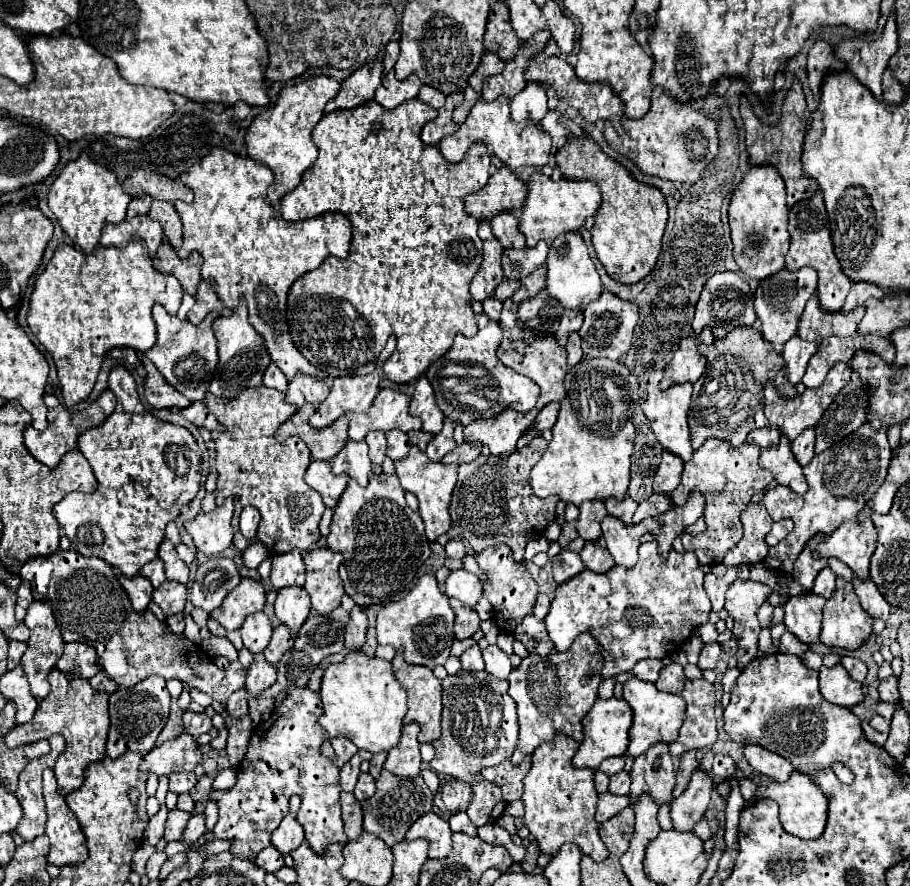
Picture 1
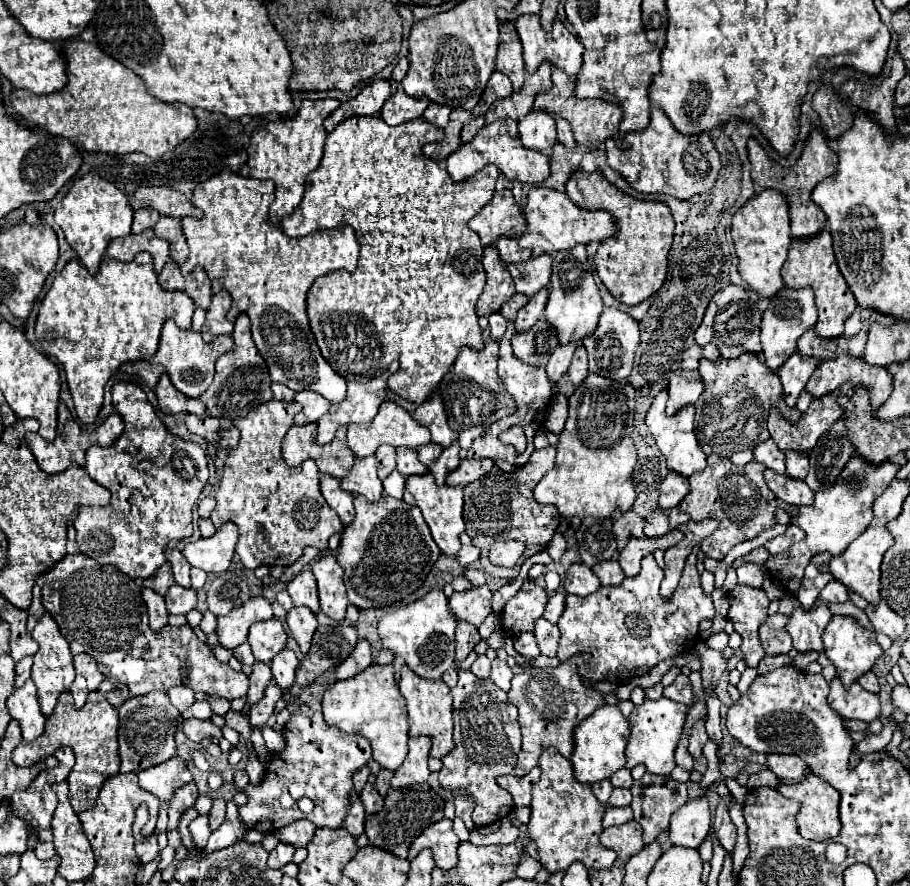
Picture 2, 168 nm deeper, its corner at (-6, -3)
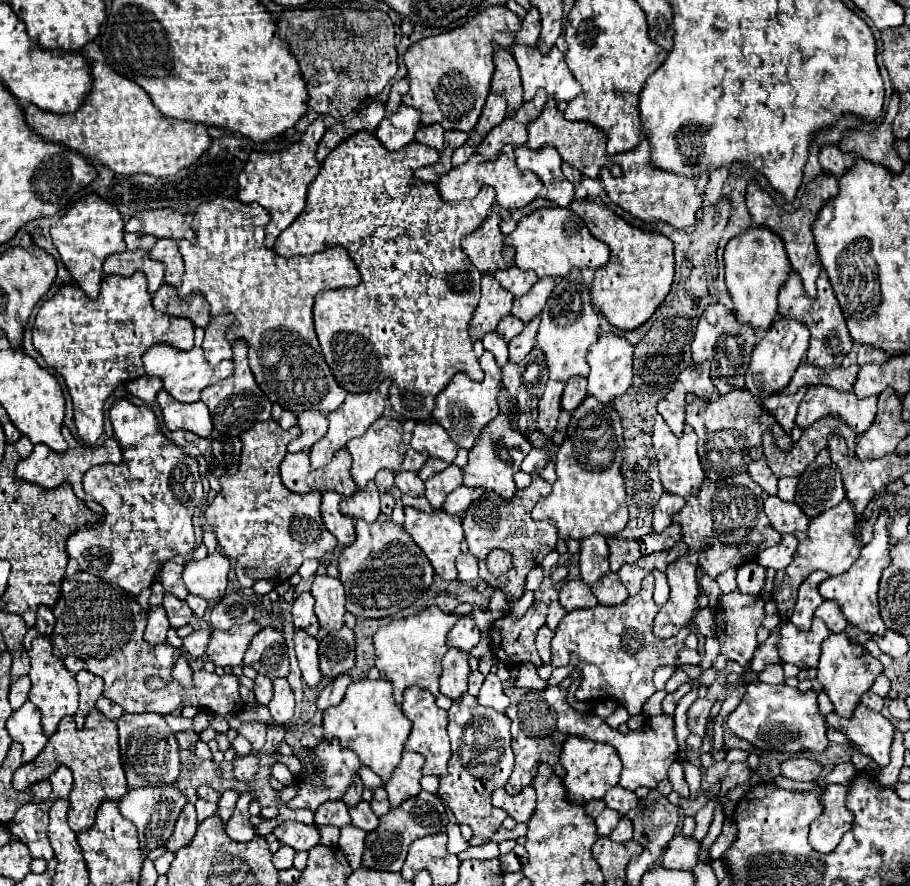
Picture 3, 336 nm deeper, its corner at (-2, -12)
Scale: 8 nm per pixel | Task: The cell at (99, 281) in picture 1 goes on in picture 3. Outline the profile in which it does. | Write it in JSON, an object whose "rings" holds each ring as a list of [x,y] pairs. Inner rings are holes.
{"rings":[[[141,272],[129,278],[103,276],[97,300],[87,298],[75,284],[61,286],[53,298],[43,302],[33,328],[33,346],[47,366],[63,376],[73,400],[79,438],[91,446],[103,432],[103,404],[107,396],[119,382],[145,374],[141,356],[157,342],[189,350],[193,346],[193,324],[191,320],[157,312]]]}

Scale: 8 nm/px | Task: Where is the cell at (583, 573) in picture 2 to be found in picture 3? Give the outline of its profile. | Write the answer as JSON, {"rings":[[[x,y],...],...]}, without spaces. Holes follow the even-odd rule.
{"rings":[[[567,580],[561,586],[559,602],[571,612],[577,608],[591,608],[597,604],[597,598],[593,596],[591,588],[583,580]]]}

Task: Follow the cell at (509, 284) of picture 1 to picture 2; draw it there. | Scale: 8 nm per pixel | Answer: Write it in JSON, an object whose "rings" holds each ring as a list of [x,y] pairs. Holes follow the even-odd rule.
{"rings":[[[515,293],[503,307],[501,307],[501,315],[507,319],[507,321],[515,321],[517,317],[517,311],[527,303],[529,299],[525,299],[525,295],[521,293]]]}

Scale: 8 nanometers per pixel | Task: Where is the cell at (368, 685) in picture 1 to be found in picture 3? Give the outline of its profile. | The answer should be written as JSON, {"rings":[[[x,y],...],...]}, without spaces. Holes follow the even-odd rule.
{"rings":[[[379,678],[379,680],[357,680],[353,682],[341,704],[327,708],[323,712],[323,734],[325,738],[339,738],[343,746],[349,746],[357,752],[361,762],[369,766],[383,782],[387,782],[397,768],[405,740],[411,732],[409,718],[401,712],[401,708],[393,700],[393,686]]]}

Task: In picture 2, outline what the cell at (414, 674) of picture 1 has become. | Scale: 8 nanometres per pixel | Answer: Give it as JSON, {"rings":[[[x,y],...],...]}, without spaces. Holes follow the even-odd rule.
{"rings":[[[403,667],[401,679],[399,679],[399,691],[405,697],[407,709],[409,709],[409,725],[411,725],[409,735],[429,737],[433,743],[431,757],[437,757],[437,759],[445,757],[453,749],[453,705],[451,705],[449,687],[443,681],[421,679],[409,667]]]}

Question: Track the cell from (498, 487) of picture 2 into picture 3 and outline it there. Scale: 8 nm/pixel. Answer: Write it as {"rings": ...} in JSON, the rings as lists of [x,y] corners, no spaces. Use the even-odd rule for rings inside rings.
{"rings":[[[533,474],[531,484],[525,490],[517,490],[513,498],[505,500],[499,494],[493,494],[491,490],[485,492],[479,500],[475,500],[465,516],[463,516],[463,530],[465,530],[465,540],[469,544],[469,554],[473,554],[479,560],[479,578],[485,580],[489,586],[499,588],[507,602],[513,604],[521,598],[525,590],[525,578],[531,568],[539,566],[541,560],[555,550],[557,542],[557,528],[553,528],[547,522],[537,522],[531,518],[531,510],[535,502],[551,492],[551,482],[541,478],[541,474]],[[493,548],[503,548],[513,554],[513,570],[509,570],[505,576],[491,576],[485,568],[485,558]]]}

